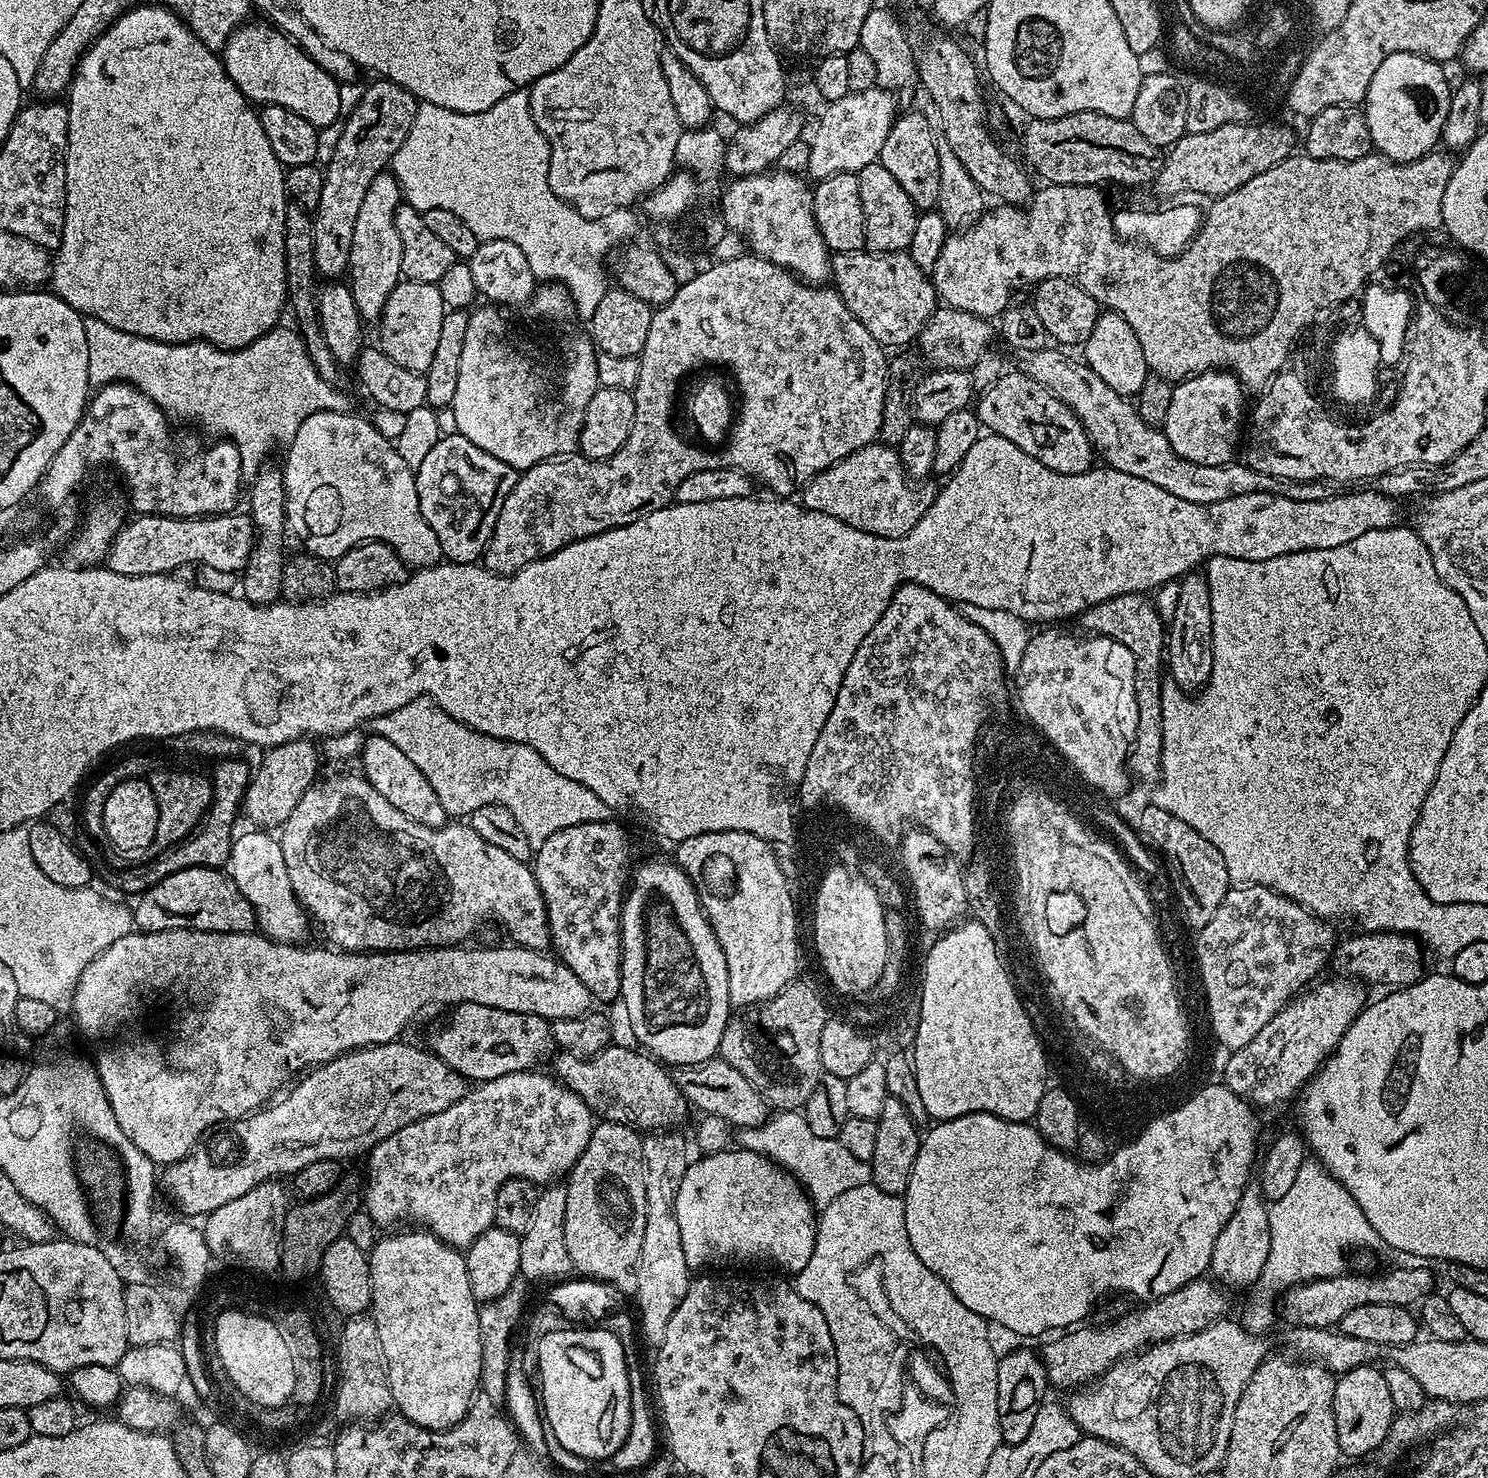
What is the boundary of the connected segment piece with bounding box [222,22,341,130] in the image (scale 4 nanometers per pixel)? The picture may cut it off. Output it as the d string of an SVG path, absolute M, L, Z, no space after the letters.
M245 22L222 49L224 72L253 105L277 104L310 121L317 130L328 129L341 119L341 85L318 66L290 37L271 23Z

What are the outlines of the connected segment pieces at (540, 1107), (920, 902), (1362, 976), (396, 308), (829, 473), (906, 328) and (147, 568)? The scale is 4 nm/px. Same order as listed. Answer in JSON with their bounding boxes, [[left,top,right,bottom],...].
[[362,1070,594,1250],[898,826,969,934],[1330,932,1426,989],[378,280,445,372],[802,442,933,538],[830,248,938,350],[106,510,252,576]]

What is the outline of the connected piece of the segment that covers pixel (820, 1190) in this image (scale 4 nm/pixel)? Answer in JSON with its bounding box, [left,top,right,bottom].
[739,1111,871,1210]

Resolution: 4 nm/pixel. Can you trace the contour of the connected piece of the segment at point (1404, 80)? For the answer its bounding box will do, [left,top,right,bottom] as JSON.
[1362,52,1453,164]

